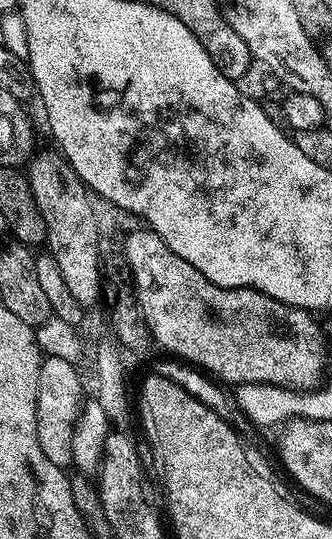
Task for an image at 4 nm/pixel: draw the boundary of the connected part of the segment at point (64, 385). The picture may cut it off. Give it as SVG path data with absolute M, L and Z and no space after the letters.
M43 357L40 380L36 380L36 440L52 464L66 468L72 463L72 428L84 400L79 367L68 360Z

